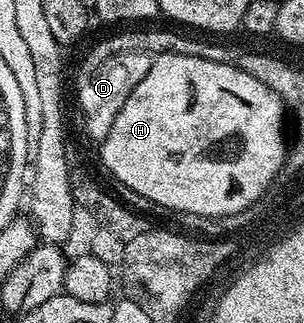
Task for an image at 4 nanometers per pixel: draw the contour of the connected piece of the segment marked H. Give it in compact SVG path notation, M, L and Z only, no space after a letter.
M164 52L153 57L148 74L145 74L144 78L137 83L136 88L128 94L123 108L116 114L106 140L100 144L102 164L124 187L131 188L136 195L143 196L146 200L151 200L154 206L170 208L172 211L184 211L191 218L197 218L197 216L214 216L214 218L231 216L234 218L265 197L268 192L266 187L274 179L275 181L279 179L288 149L287 137L282 137L282 110L284 112L281 97L264 83L257 81L251 74L238 68L237 63L221 64L220 62L208 62L204 58Z

